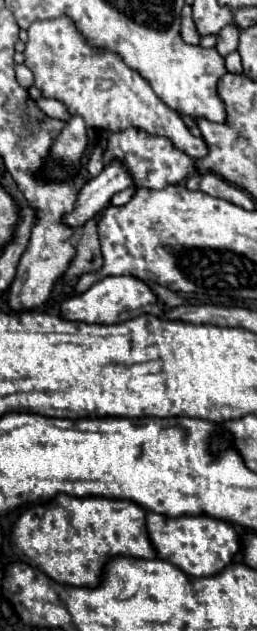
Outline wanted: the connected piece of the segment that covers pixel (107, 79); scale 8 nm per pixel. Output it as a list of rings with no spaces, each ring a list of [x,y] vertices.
[[[57,17],[57,19],[47,19],[47,21],[35,21],[29,27],[29,41],[25,45],[25,65],[33,71],[35,75],[35,87],[43,93],[43,97],[51,97],[57,99],[61,103],[67,105],[71,115],[81,115],[87,123],[87,127],[97,127],[97,129],[109,129],[109,131],[121,131],[127,127],[139,127],[145,129],[147,133],[153,135],[165,135],[173,141],[173,145],[177,149],[181,149],[183,153],[189,153],[191,157],[203,157],[207,155],[207,143],[203,141],[203,137],[195,137],[189,133],[189,129],[185,127],[181,115],[173,109],[169,109],[151,89],[151,85],[133,69],[129,69],[123,59],[115,53],[109,51],[99,51],[93,49],[85,43],[85,39],[79,35],[75,23],[69,17]]]

